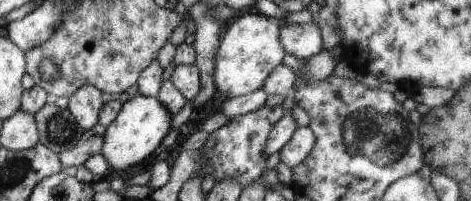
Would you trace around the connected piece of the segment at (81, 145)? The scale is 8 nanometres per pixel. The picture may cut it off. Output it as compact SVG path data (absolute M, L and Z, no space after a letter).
M94 124L84 131L81 140L75 146L68 148L59 155L61 166L79 166L94 154L100 153L104 142L106 128L101 124Z

